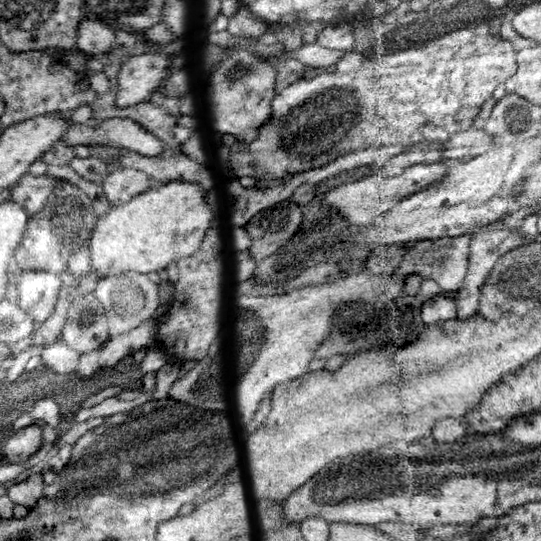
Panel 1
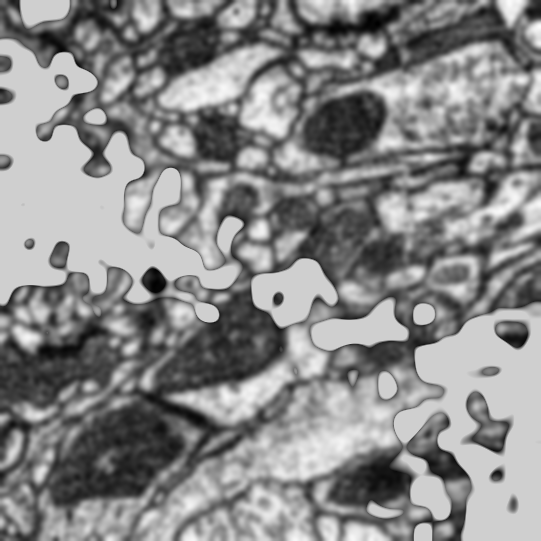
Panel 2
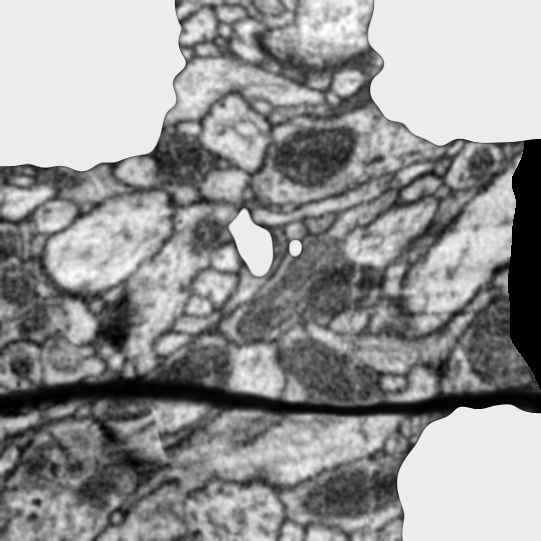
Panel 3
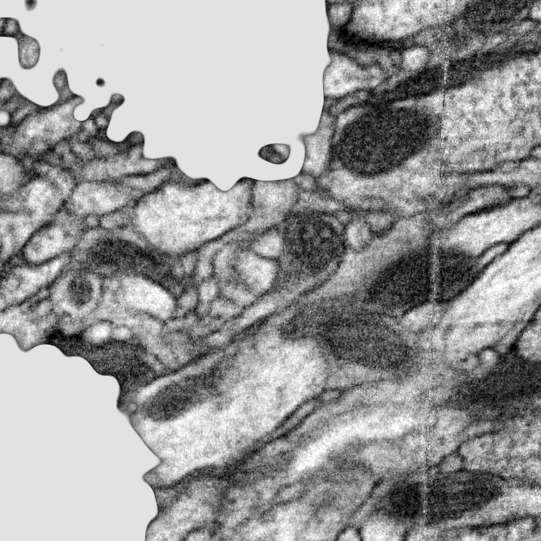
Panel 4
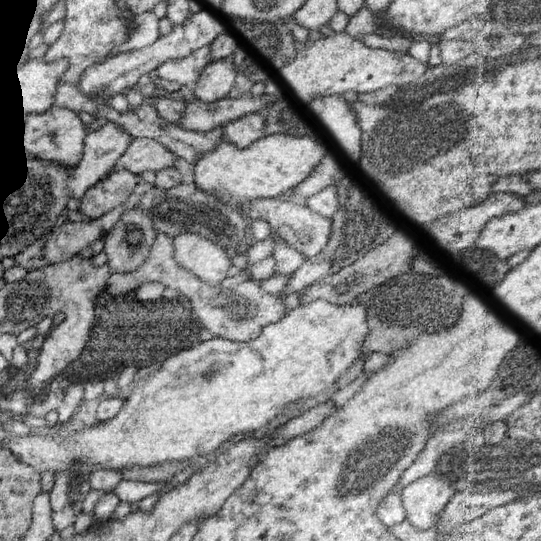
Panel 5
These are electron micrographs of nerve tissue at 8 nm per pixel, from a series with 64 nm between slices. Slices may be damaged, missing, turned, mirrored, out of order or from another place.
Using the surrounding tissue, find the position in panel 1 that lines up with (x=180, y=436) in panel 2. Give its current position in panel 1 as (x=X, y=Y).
(x=204, y=451)

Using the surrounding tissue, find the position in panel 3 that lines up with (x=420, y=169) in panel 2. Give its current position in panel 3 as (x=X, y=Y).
(x=376, y=195)

